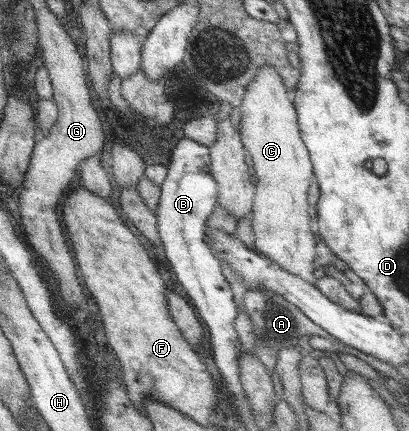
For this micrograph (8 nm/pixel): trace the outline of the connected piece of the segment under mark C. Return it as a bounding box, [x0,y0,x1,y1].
[239,65,318,285]

